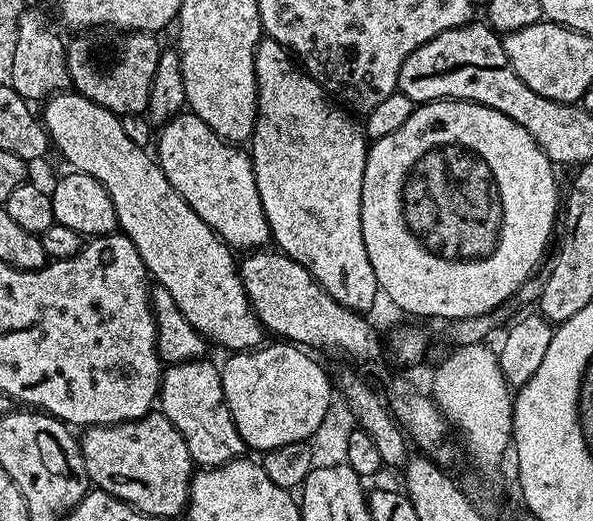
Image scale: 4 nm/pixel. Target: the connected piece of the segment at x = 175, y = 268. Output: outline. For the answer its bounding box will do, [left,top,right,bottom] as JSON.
[43,92,267,352]

